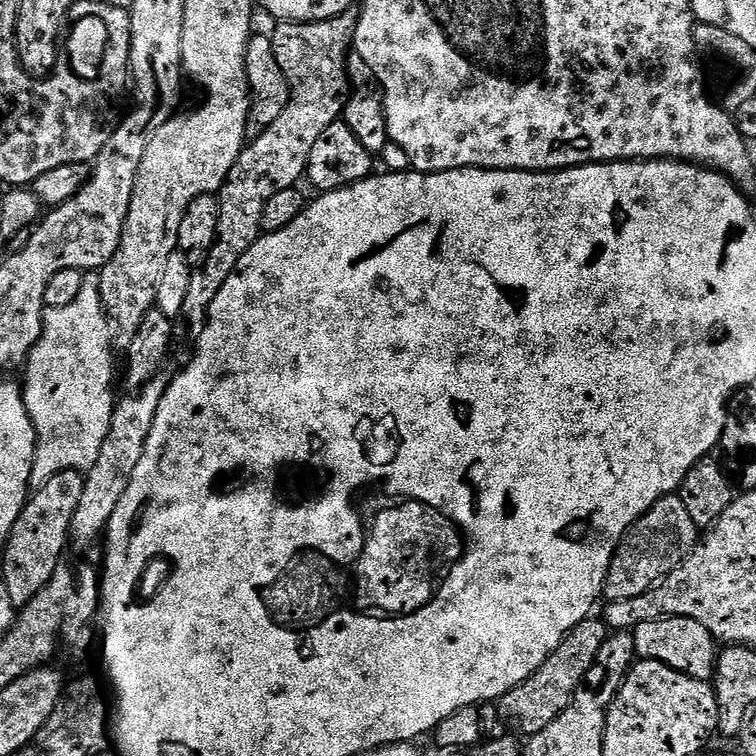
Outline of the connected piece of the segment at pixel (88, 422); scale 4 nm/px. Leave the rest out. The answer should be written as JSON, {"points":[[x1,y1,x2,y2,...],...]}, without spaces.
{"points":[[85,275,82,291,79,292,78,298,74,298,74,302,70,302,70,306,49,308,45,311,42,334,38,338,36,345,32,347,32,353,28,356,26,365,28,381,23,381,22,384,24,405,30,414,32,425,36,431,36,453,34,454,31,483,33,489,41,488,46,482,50,482,50,478,54,478,54,474,58,474,62,470,74,470,75,472,86,474,94,466,94,462,98,462,98,454,102,454,102,442,106,442,106,434,110,430,110,418,112,417,112,411,116,409,118,399,117,393,112,393,112,383,116,380,116,360,112,357,112,336,114,337,114,328,109,321,107,312,104,310,104,303,100,300,99,275]]}

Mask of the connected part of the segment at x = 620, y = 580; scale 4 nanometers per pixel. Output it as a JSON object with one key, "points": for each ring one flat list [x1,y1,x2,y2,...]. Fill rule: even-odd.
{"points":[[678,494,664,496,646,514,642,514,626,530,624,537,614,550,614,558,610,562,610,570,606,574,604,591,605,601,638,598,638,594,646,594,655,584,660,583,676,569,696,547,698,529,694,518,690,518,690,510,686,510,686,502]]}

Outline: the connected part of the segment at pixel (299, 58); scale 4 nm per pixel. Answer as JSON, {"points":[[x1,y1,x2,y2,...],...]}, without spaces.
{"points":[[355,7,347,8,342,14,325,20,306,20,303,22,280,22,276,29,270,32,274,46,274,58,278,58,278,66,282,66,282,74,288,83,289,98,286,110,275,120,261,136,249,139,226,182,220,187,220,217,218,218,218,234,214,246,208,251,208,257,196,267,193,267,190,287,186,290,186,302,182,313,183,319,188,319,188,324,193,328,193,333,198,334,208,320,208,311,218,298,218,290,226,286,226,278,234,274,234,266,238,266,238,258,254,246,254,242,262,235,262,210,278,190,295,188,305,179,310,162,310,150,318,143,318,138,325,132,326,126,337,123,343,117,344,104,348,100,350,85,348,82,348,57,356,38,356,27,360,21,360,13]]}

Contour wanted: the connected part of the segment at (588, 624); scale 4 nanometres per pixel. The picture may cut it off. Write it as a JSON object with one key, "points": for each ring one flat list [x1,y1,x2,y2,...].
{"points":[[591,616,584,619,569,632,563,642,552,652,550,658,526,682,520,683,500,698,499,713,503,717,505,715,524,724,527,735,541,732,569,705,573,695,583,684,609,631,608,626,599,617]]}

